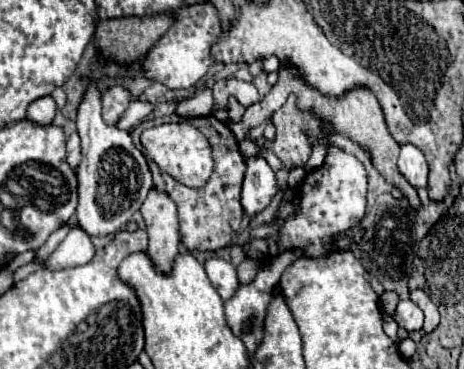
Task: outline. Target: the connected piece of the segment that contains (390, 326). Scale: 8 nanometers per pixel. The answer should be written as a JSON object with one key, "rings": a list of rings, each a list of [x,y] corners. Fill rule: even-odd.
{"rings":[[[384,314],[383,328],[386,334],[393,340],[393,342],[398,345],[401,341],[397,336],[399,326],[392,316]]]}

